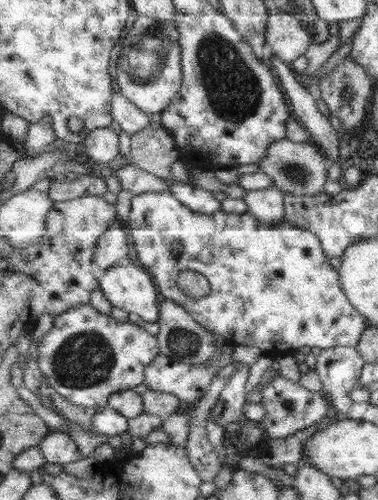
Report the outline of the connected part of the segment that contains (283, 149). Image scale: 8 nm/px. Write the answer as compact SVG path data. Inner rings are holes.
M287 139L271 146L269 158L259 163L259 166L260 172L270 176L275 181L275 187L287 192L287 195L320 196L325 195L324 186L329 180L326 159L322 150L313 142L296 143Z

